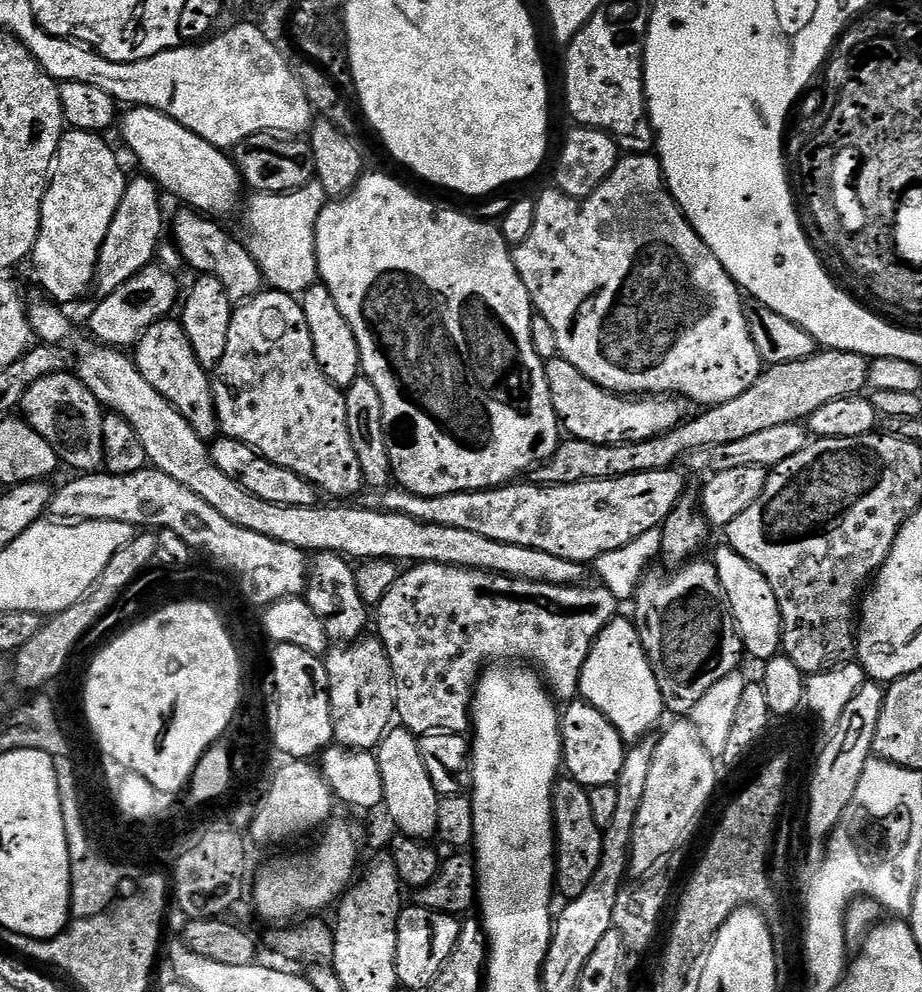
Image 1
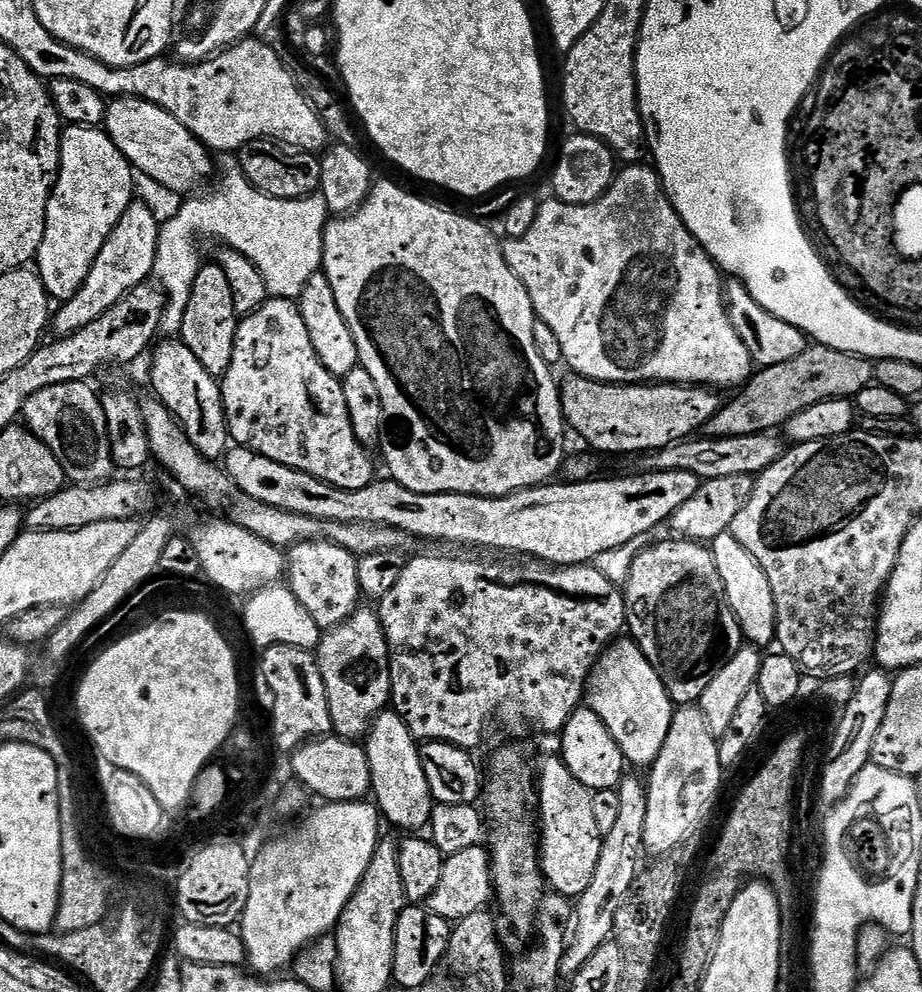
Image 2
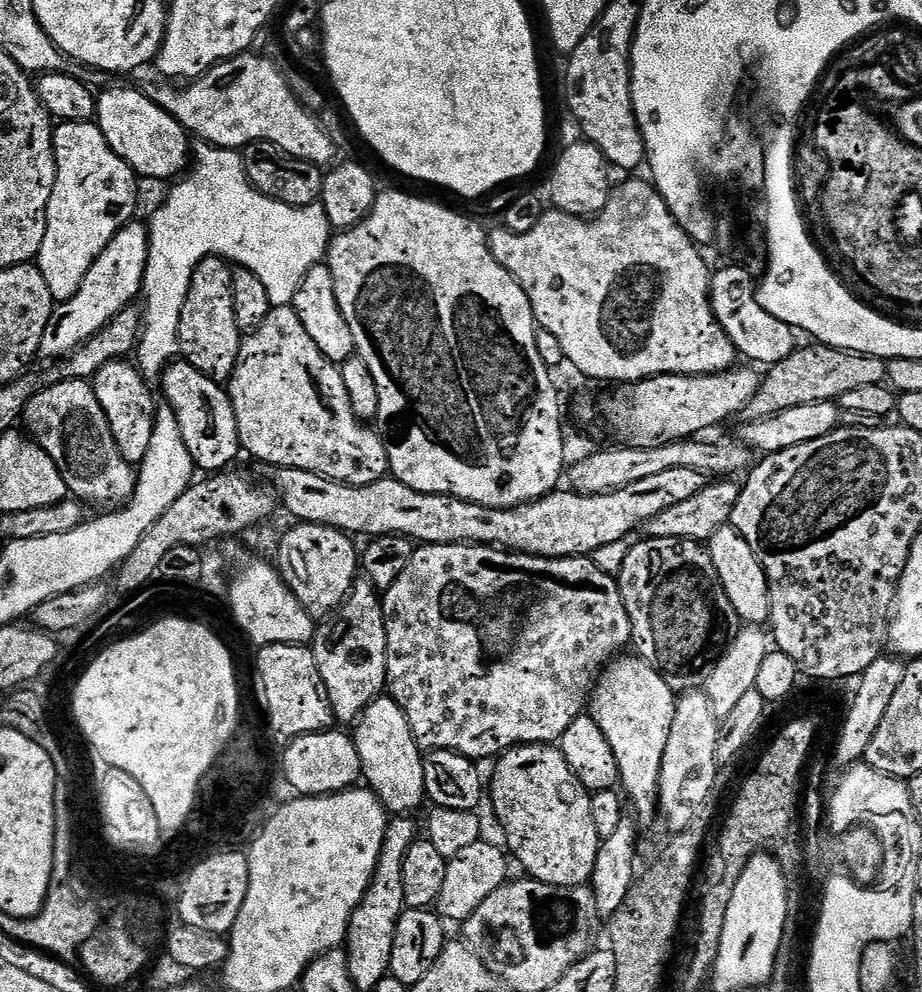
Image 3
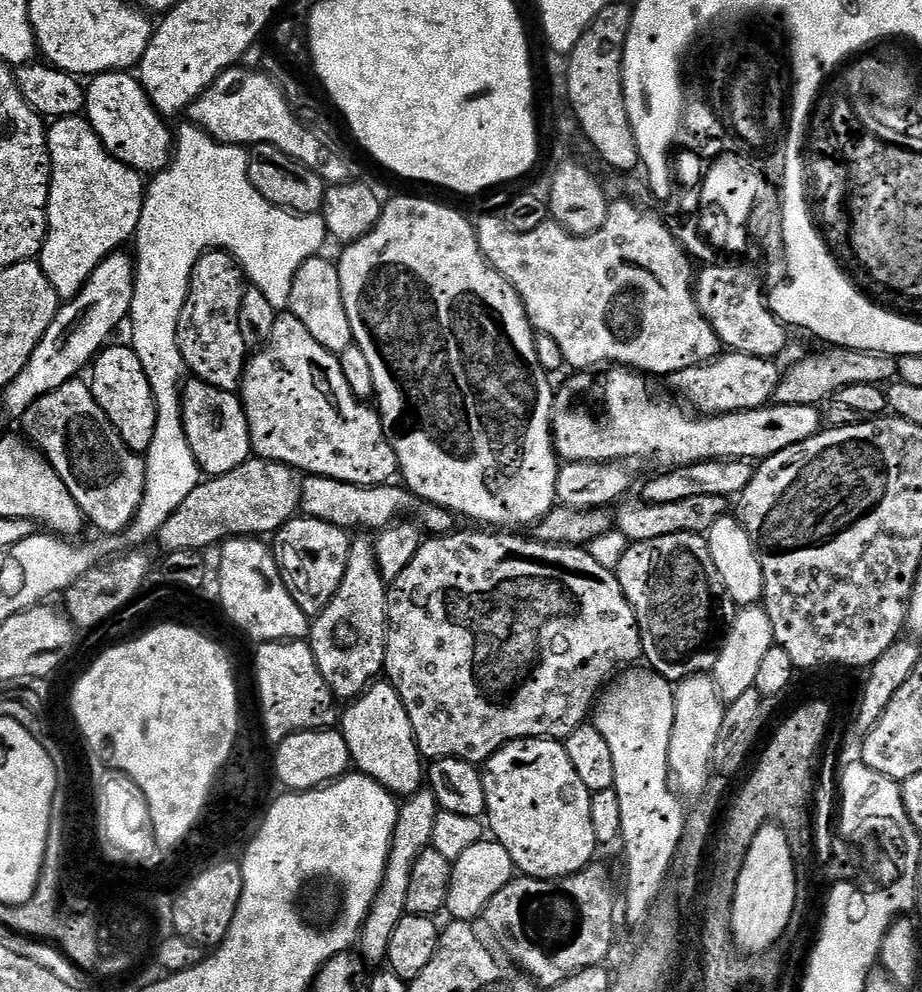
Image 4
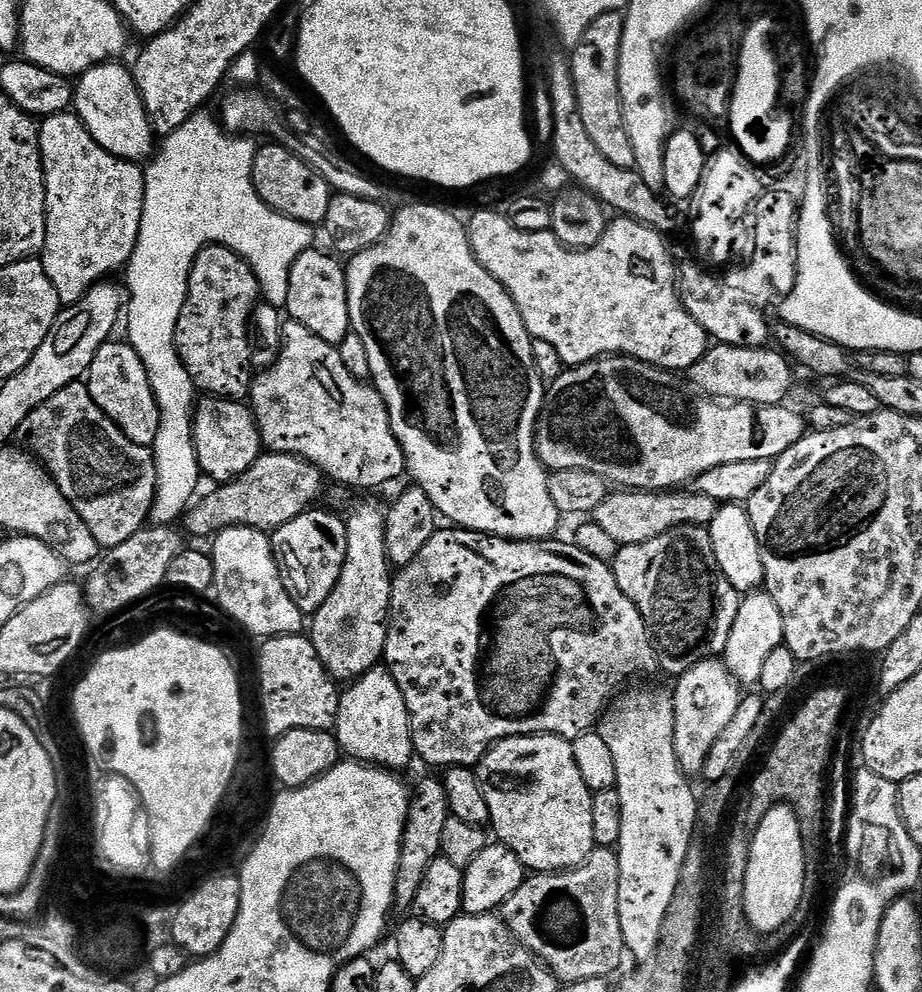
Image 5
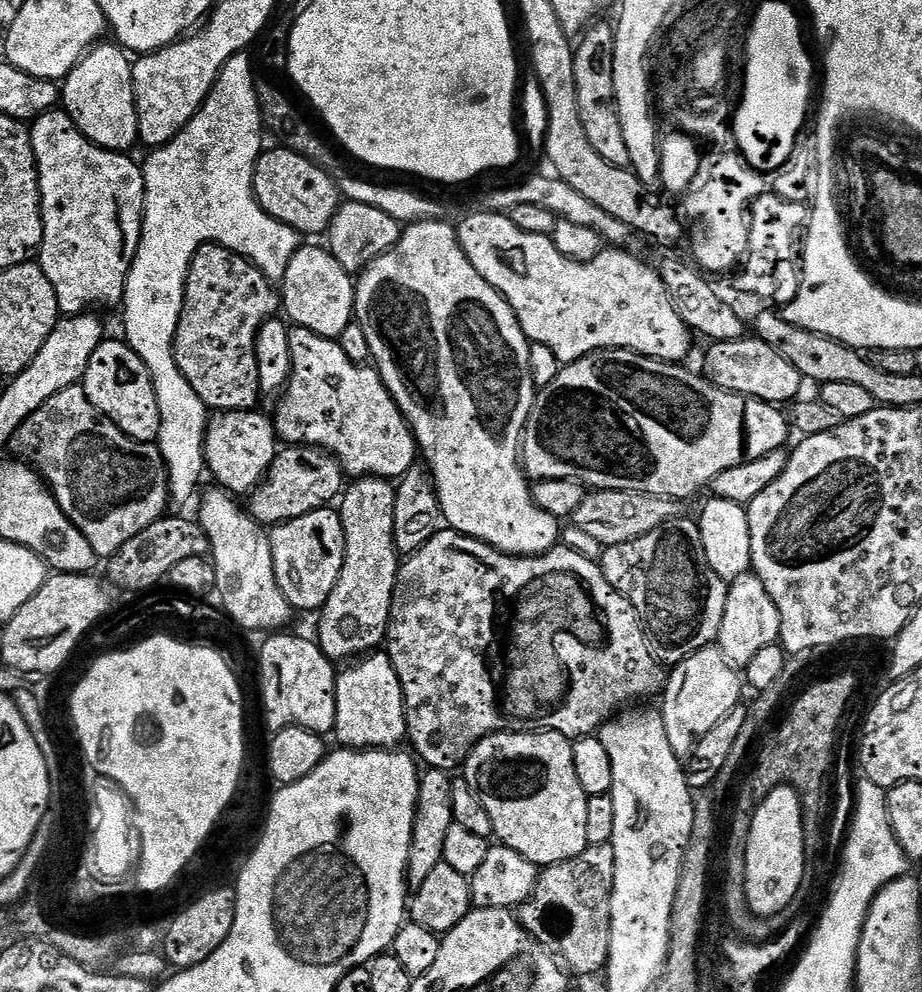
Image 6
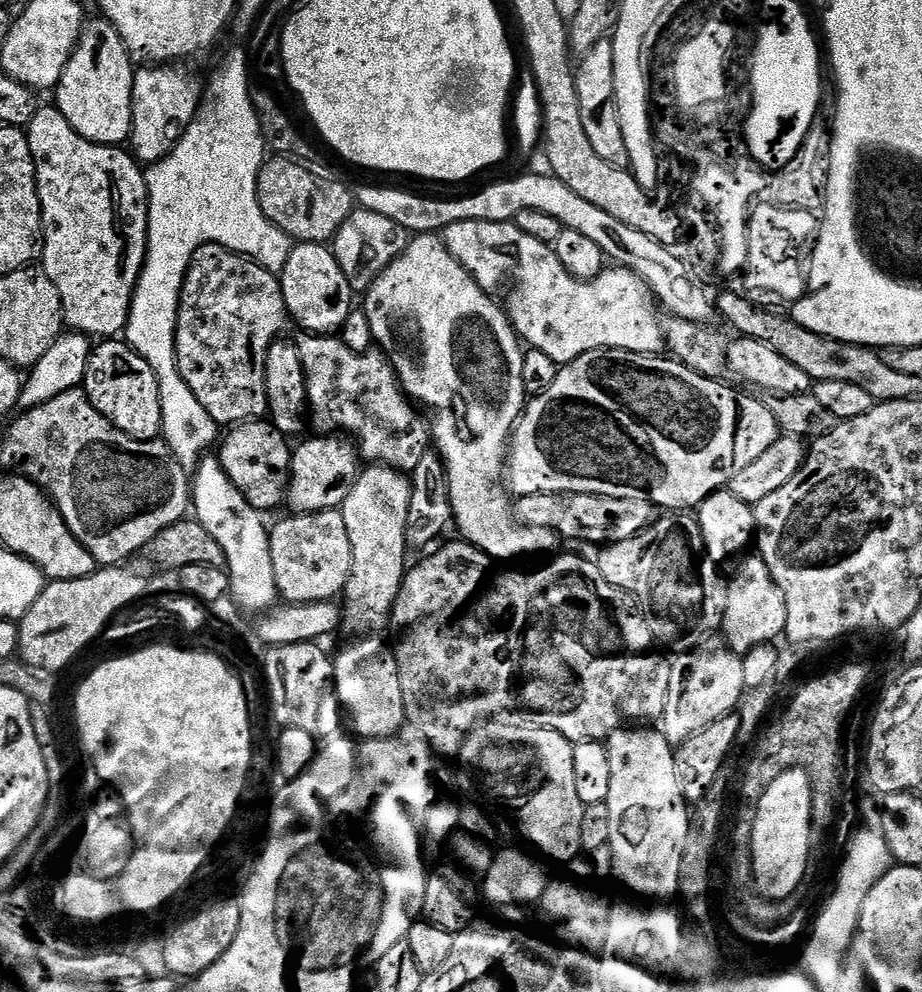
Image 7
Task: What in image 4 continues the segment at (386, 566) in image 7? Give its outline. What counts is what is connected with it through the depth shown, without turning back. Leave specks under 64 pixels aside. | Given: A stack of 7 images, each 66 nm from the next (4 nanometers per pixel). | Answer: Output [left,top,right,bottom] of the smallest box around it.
[310,534,389,702]

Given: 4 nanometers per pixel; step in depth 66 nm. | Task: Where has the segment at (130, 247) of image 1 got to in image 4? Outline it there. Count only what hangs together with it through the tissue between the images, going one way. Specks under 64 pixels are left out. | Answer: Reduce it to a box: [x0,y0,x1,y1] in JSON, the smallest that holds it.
[3,250,136,418]

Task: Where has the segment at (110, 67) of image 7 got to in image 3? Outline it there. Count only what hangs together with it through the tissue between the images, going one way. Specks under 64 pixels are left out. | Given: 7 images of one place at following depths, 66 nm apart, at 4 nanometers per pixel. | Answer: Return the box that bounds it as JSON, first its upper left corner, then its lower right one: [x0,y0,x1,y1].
[95,88,190,181]

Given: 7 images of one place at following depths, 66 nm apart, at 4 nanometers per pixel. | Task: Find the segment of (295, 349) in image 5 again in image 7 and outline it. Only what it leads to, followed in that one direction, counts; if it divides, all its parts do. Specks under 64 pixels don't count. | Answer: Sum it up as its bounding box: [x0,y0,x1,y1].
[295,334,430,470]

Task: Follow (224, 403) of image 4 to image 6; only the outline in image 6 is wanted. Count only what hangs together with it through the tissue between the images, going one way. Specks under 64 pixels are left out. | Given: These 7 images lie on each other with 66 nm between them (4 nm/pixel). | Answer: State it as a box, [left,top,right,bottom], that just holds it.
[204,410,278,494]

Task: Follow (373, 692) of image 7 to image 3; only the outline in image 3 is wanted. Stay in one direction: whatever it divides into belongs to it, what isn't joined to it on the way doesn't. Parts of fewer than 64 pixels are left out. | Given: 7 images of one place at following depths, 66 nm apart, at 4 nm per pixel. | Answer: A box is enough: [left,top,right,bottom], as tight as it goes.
[354,694,426,813]

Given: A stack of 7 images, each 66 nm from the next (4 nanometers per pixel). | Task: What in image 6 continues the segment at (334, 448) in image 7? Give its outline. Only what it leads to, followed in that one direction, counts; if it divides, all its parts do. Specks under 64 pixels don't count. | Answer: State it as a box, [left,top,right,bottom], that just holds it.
[246,445,346,526]

